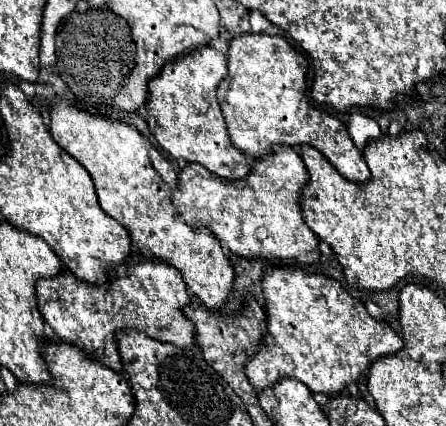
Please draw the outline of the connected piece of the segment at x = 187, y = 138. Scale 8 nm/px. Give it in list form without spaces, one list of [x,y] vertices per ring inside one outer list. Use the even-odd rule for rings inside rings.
[[[212,46],[196,48],[194,52],[168,62],[162,72],[148,82],[146,122],[158,144],[172,158],[198,162],[226,180],[242,180],[250,170],[250,164],[246,156],[232,146],[216,100],[216,88],[226,72],[226,56]]]

